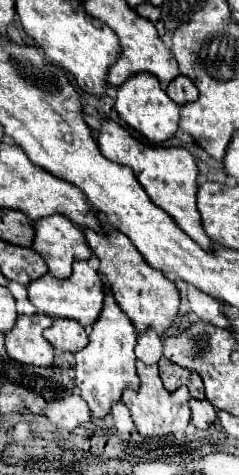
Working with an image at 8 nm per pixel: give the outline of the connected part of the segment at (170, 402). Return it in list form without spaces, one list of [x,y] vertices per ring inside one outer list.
[[[137,362],[137,374],[141,378],[141,388],[137,394],[131,390],[125,390],[123,402],[131,412],[131,418],[139,430],[141,436],[145,438],[155,438],[155,436],[171,436],[177,432],[183,432],[191,420],[191,410],[189,410],[189,390],[181,386],[175,392],[167,392],[161,378],[159,378],[159,368],[157,364],[143,364]]]

